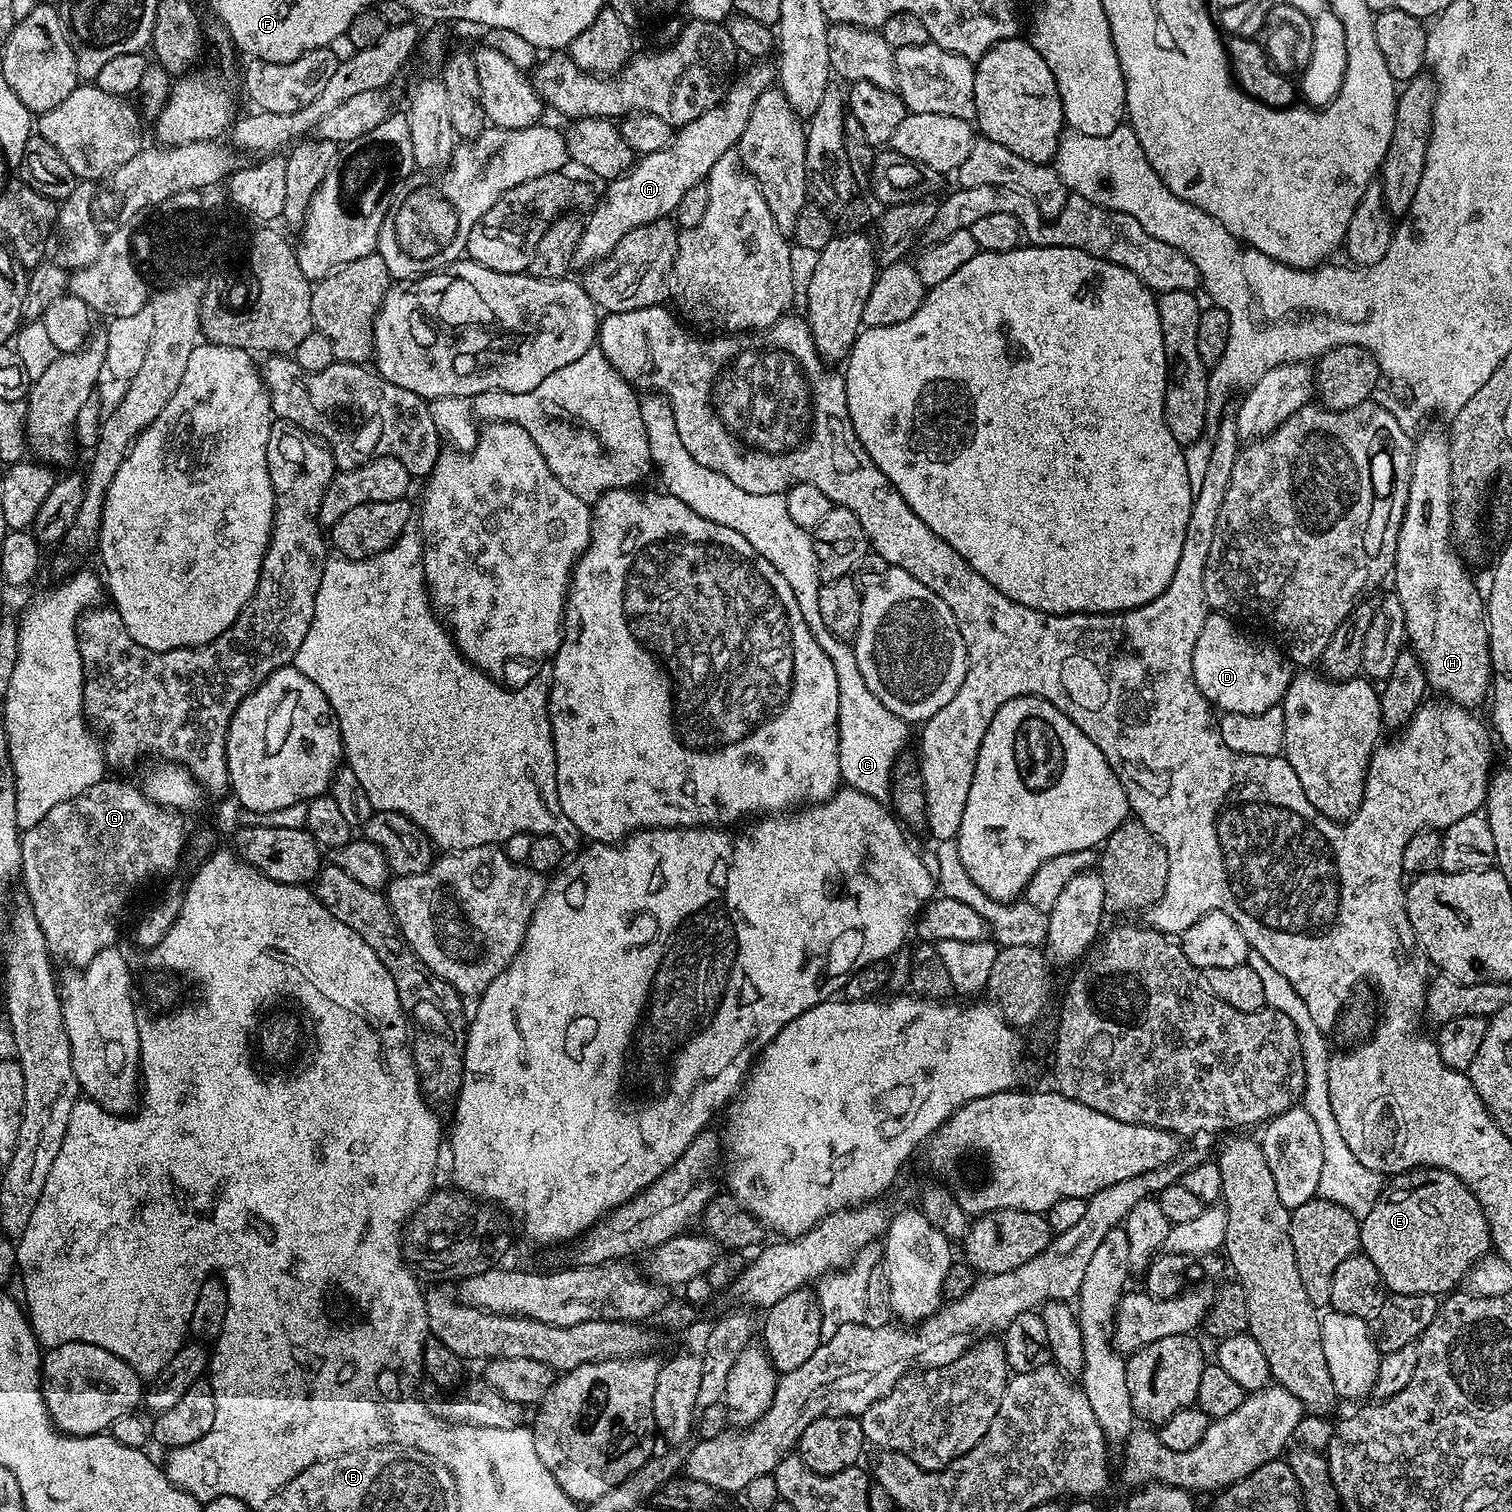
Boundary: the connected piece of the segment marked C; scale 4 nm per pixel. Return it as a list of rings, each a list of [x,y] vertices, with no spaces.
[[[644,394],[640,396],[642,422],[646,426],[646,442],[650,442],[650,458],[655,465],[655,475],[660,475],[663,491],[669,492],[678,502],[686,502],[694,514],[718,522],[718,526],[730,526],[738,530],[782,578],[794,590],[802,618],[812,631],[812,637],[822,646],[826,658],[832,663],[832,673],[838,674],[838,754],[840,755],[840,779],[870,798],[884,802],[889,799],[892,790],[892,773],[901,759],[900,751],[908,740],[909,725],[898,714],[886,710],[878,698],[874,698],[870,686],[858,670],[856,649],[847,640],[834,638],[822,622],[818,612],[817,595],[812,591],[818,587],[818,581],[812,576],[812,559],[815,558],[812,545],[813,533],[807,528],[798,526],[786,510],[784,494],[750,494],[734,486],[730,478],[702,466],[690,458],[690,450],[682,446],[682,437],[678,435],[678,426],[674,422],[674,412],[667,396],[663,394]]]

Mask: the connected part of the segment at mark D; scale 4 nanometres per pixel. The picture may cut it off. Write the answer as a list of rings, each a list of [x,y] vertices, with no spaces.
[[[1212,612],[1204,619],[1192,655],[1194,682],[1213,709],[1221,713],[1262,714],[1262,710],[1270,710],[1270,706],[1283,701],[1294,675],[1294,665],[1270,641],[1259,640],[1236,624],[1239,623],[1233,617],[1222,612]]]

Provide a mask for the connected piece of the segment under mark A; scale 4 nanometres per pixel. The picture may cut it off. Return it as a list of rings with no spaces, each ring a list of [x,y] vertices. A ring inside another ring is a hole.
[[[768,62],[749,64],[752,65],[740,77],[737,75],[727,85],[724,99],[717,107],[706,110],[706,114],[694,118],[694,122],[679,125],[666,146],[643,153],[627,172],[607,181],[604,197],[584,220],[582,238],[578,238],[578,246],[574,250],[573,269],[587,270],[597,260],[606,258],[610,250],[614,250],[614,246],[630,234],[630,230],[671,217],[686,190],[705,183],[710,170],[714,170],[714,162],[739,145],[742,133],[746,131],[746,122],[750,122],[754,102],[758,102],[761,94],[774,84],[773,65],[771,68]]]

